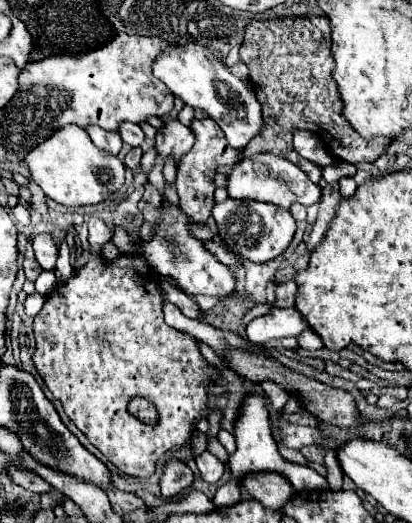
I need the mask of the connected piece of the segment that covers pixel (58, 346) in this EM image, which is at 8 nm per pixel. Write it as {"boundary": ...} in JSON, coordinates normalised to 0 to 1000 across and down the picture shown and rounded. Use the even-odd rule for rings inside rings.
{"boundary":[[[218,415],[214,434],[218,434],[218,468],[223,468],[223,491],[218,491],[214,507],[209,507],[204,514],[194,514],[180,530],[170,530],[170,533],[160,537],[160,545],[150,545],[141,556],[131,556],[126,564],[117,564],[117,572],[112,572],[112,579],[107,579],[107,587],[102,587],[102,595],[83,606],[83,641],[87,641],[87,656],[92,656],[92,667],[87,667],[87,675],[83,675],[83,698],[87,698],[87,706],[92,706],[92,713],[97,713],[102,728],[107,728],[107,736],[126,748],[131,763],[141,763],[141,767],[155,774],[155,786],[160,786],[160,793],[170,797],[170,805],[214,836],[214,843],[218,843],[272,889],[282,889],[291,901],[301,901],[301,904],[316,908],[316,912],[364,912],[364,908],[374,904],[379,881],[383,881],[393,870],[403,870],[403,866],[408,866],[413,859],[422,859],[422,855],[442,855],[442,851],[461,839],[471,805],[476,805],[490,790],[500,790],[500,763],[505,763],[505,759],[500,759],[500,740],[505,740],[505,736],[515,732],[515,725],[529,721],[529,717],[524,717],[519,702],[510,702],[505,690],[485,679],[471,644],[461,644],[456,637],[437,637],[437,633],[427,633],[427,629],[417,629],[417,625],[408,625],[408,621],[398,618],[398,602],[393,602],[393,572],[398,572],[398,568],[393,568],[393,556],[388,556],[383,545],[379,545],[383,526],[379,526],[345,495],[335,495],[335,491],[291,488],[291,491],[277,495],[277,499],[248,499],[243,476],[248,476],[252,465],[267,461],[267,434],[262,434],[252,423],[233,419],[233,415]],[[369,522],[374,522],[374,549],[350,549],[350,537],[359,537],[359,533],[369,530]],[[330,755],[374,767],[374,774],[379,774],[379,782],[383,782],[383,790],[388,790],[388,809],[383,809],[379,816],[335,805],[330,797],[320,797],[320,793],[306,786],[311,767],[316,767],[320,759],[330,759]]]}

